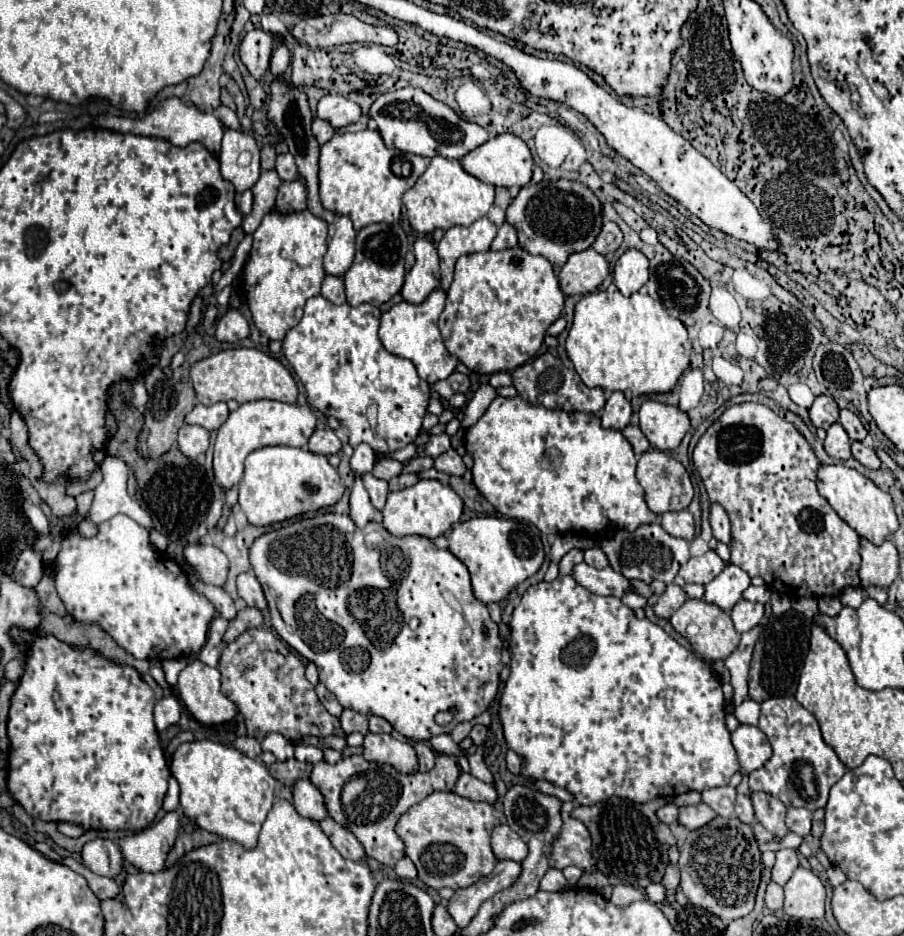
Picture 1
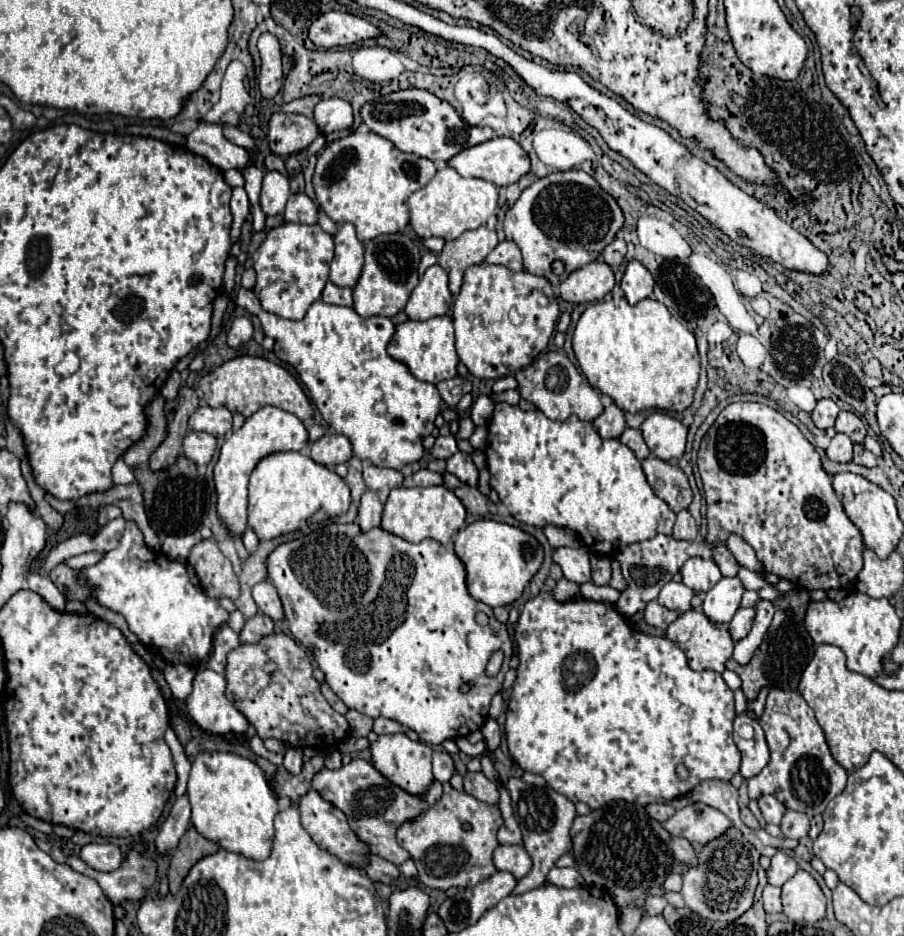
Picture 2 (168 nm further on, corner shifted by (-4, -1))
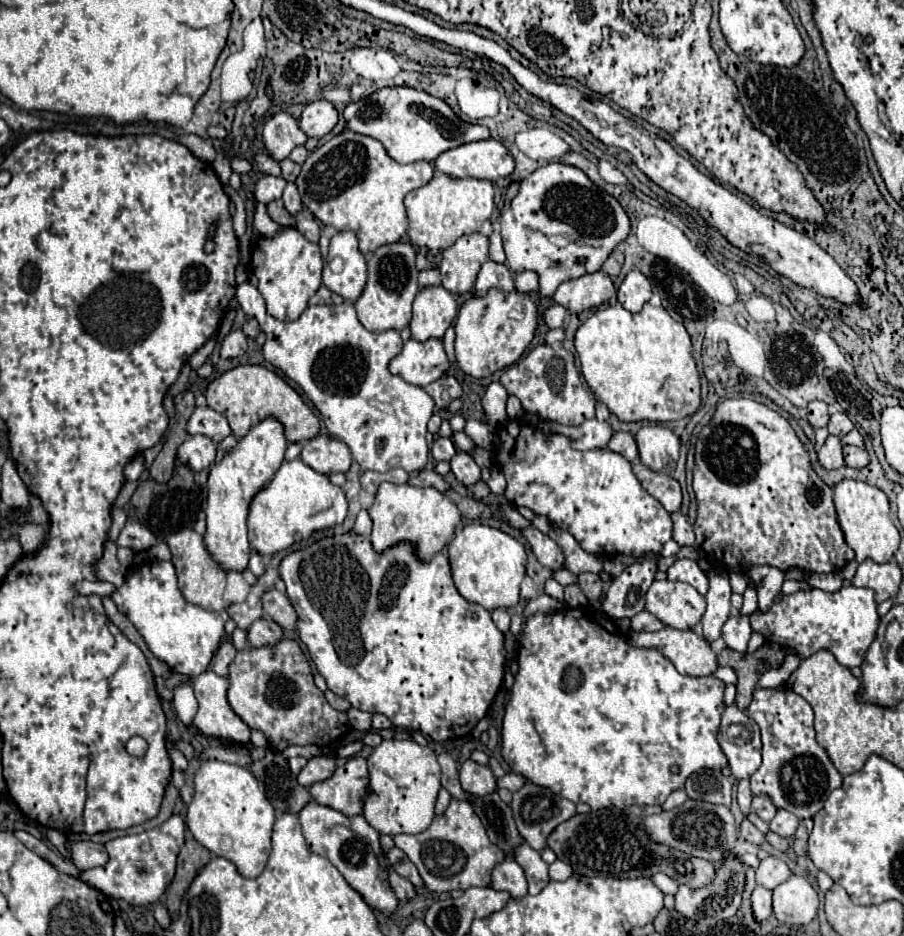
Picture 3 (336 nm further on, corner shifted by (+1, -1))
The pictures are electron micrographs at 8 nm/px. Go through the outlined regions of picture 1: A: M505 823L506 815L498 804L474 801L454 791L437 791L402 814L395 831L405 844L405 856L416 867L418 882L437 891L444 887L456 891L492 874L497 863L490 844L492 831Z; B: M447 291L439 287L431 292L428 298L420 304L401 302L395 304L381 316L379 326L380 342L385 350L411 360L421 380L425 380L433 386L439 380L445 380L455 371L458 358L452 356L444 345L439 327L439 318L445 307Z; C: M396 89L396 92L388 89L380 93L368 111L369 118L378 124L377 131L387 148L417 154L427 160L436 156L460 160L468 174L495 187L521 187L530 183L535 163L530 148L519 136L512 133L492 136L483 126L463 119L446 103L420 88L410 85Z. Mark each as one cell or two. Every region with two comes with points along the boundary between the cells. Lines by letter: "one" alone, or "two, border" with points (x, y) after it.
A: one
B: one
C: two, border (492, 136), (475, 148), (459, 159)

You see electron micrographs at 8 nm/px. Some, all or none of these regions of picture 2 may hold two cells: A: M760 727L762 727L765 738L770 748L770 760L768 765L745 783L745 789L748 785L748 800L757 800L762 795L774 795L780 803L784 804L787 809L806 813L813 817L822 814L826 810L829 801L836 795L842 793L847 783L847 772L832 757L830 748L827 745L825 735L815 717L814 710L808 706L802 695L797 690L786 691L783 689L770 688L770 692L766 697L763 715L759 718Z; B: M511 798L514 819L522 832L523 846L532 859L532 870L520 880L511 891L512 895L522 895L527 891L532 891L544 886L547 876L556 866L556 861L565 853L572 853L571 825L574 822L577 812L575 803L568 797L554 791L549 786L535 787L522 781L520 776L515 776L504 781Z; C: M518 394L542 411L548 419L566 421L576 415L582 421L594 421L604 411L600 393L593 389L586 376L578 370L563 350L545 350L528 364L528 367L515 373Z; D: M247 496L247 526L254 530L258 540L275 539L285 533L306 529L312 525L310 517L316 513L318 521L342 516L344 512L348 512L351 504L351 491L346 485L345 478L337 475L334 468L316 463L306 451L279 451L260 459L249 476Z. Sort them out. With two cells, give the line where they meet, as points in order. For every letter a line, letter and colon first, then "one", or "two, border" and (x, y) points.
A: one
B: one
C: one
D: one

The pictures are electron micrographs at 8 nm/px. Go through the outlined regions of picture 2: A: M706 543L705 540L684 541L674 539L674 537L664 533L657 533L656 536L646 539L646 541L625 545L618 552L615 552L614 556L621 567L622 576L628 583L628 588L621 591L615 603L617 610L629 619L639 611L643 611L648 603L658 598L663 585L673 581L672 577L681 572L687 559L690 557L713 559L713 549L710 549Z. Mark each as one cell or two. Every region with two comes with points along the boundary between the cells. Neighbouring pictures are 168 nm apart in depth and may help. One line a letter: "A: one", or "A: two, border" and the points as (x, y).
A: one

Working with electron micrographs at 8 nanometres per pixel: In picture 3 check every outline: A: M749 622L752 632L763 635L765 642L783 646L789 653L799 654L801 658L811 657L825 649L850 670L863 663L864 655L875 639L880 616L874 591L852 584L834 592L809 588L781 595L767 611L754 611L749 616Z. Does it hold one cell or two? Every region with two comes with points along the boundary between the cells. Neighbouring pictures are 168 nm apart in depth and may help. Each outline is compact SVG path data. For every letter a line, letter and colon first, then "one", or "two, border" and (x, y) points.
A: one

